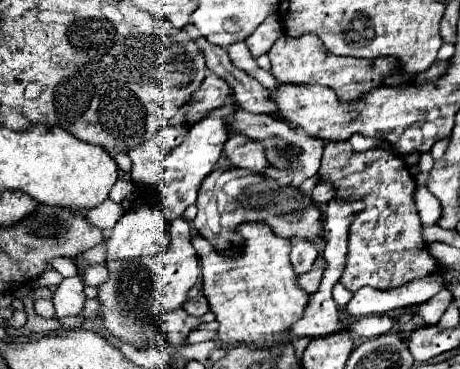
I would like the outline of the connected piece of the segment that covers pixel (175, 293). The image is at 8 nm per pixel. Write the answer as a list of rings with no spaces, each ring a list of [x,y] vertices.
[[[176,218],[170,222],[170,246],[164,252],[156,256],[126,260],[126,270],[118,270],[118,260],[108,264],[110,280],[98,288],[100,290],[98,300],[102,304],[104,326],[108,328],[110,334],[130,344],[144,344],[144,342],[156,346],[164,344],[164,336],[160,330],[142,328],[140,322],[152,320],[158,324],[162,314],[172,312],[186,302],[188,290],[196,284],[200,276],[198,254],[194,252],[190,238],[192,238],[190,224],[184,218]]]

